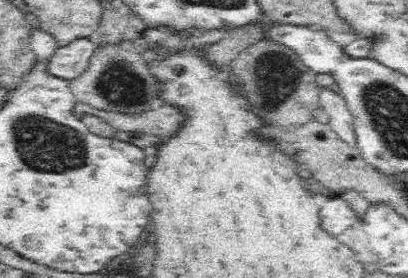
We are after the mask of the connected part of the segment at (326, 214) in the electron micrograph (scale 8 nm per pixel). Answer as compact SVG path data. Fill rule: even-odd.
M331 196L320 209L321 224L333 237L341 235L360 221L360 217L340 196Z

